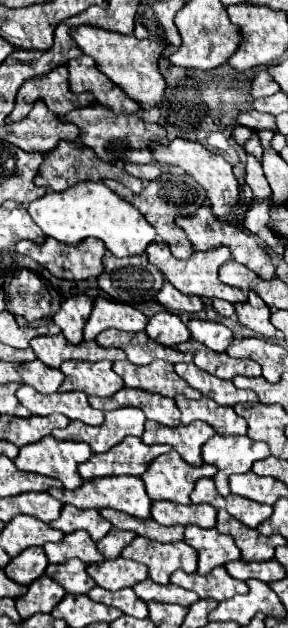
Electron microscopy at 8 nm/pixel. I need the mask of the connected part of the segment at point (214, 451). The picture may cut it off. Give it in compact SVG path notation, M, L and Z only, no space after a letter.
M214 434L202 448L202 458L218 468L214 476L216 490L222 496L230 494L228 478L232 474L244 474L256 460L270 456L270 448L264 442L254 442L248 436L220 436Z

